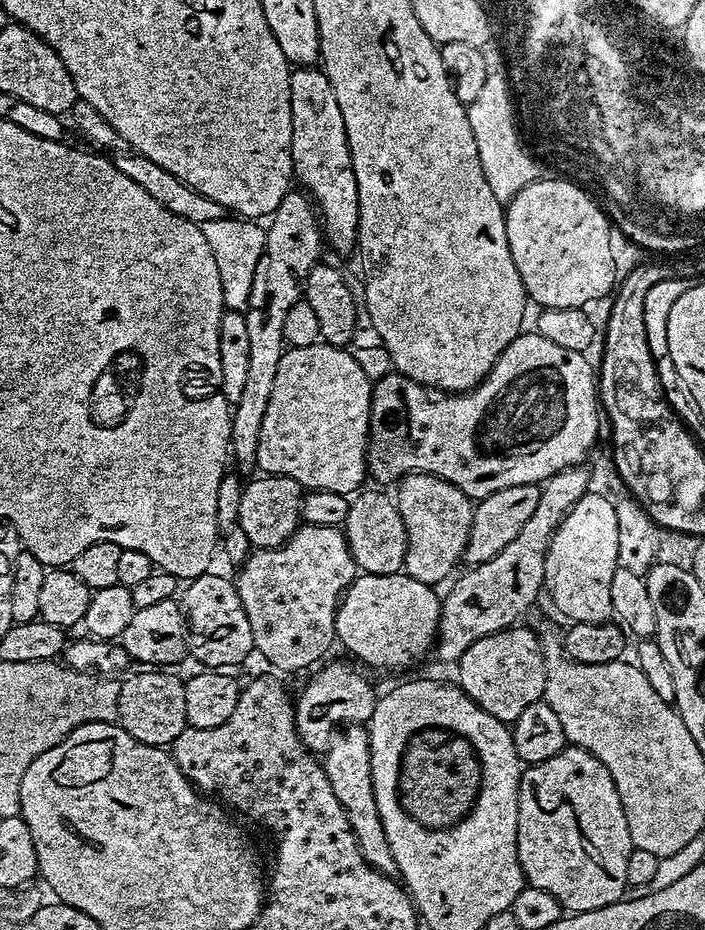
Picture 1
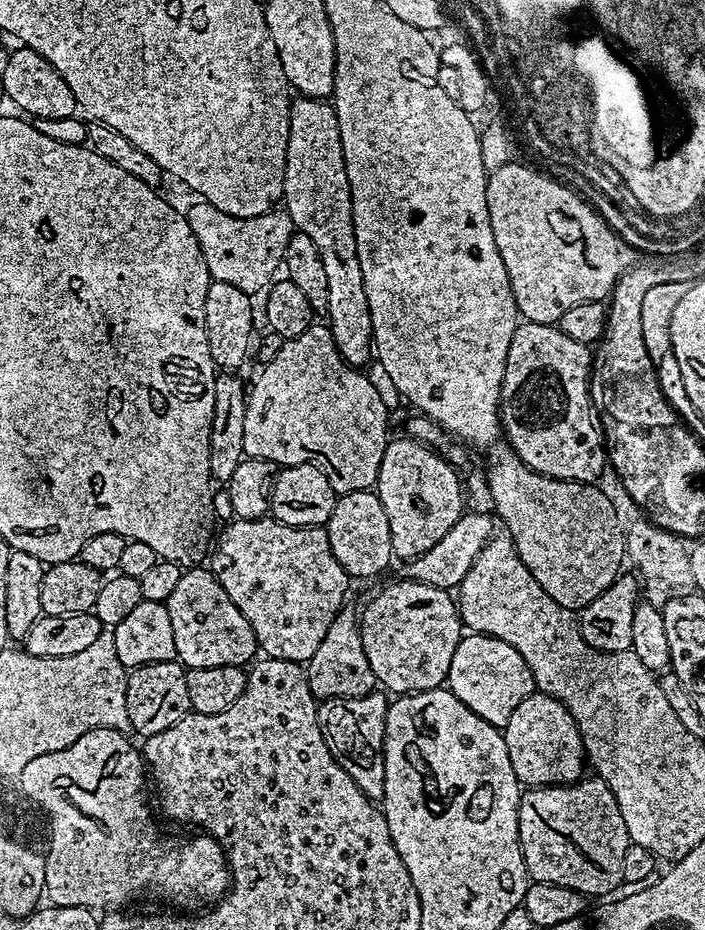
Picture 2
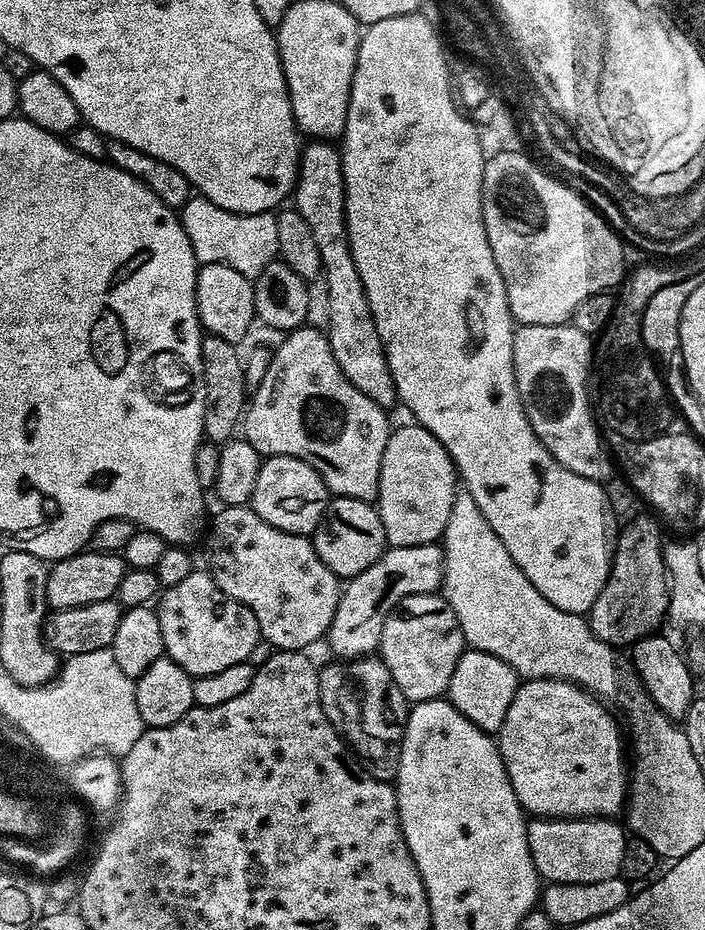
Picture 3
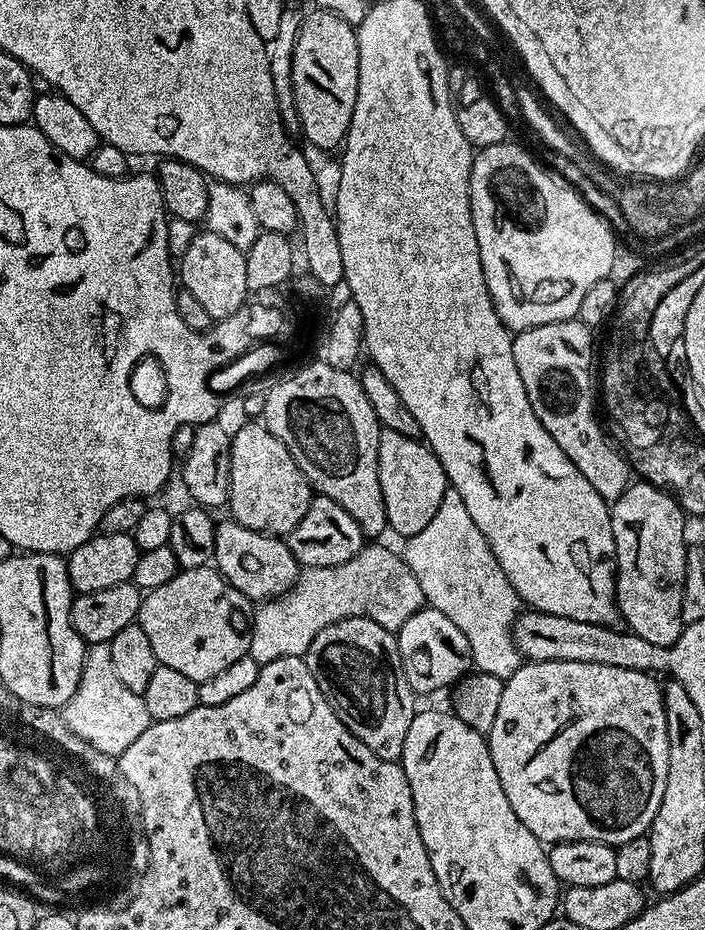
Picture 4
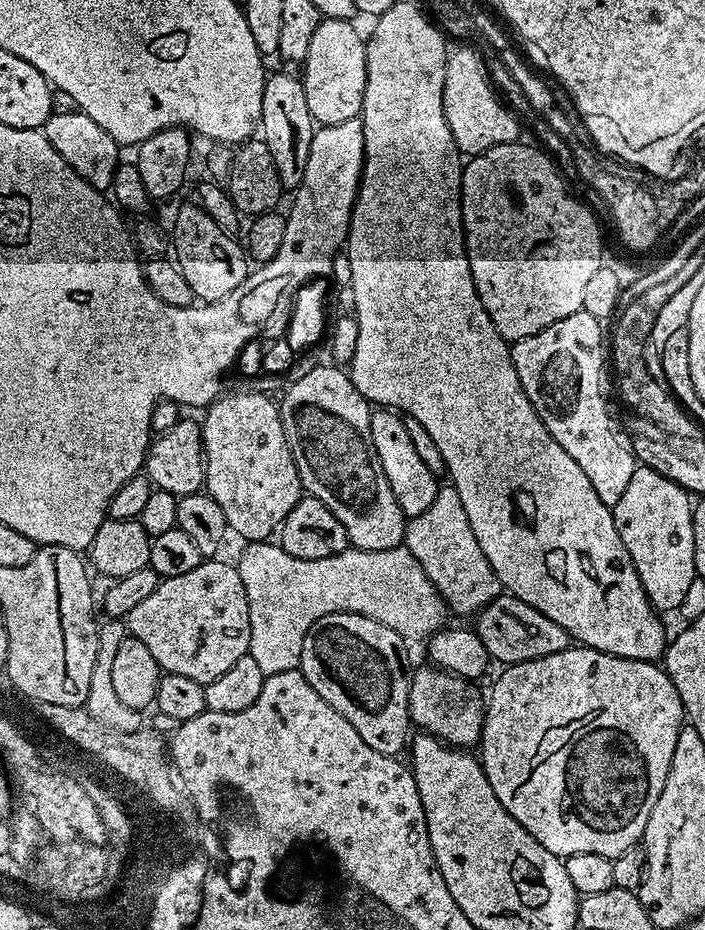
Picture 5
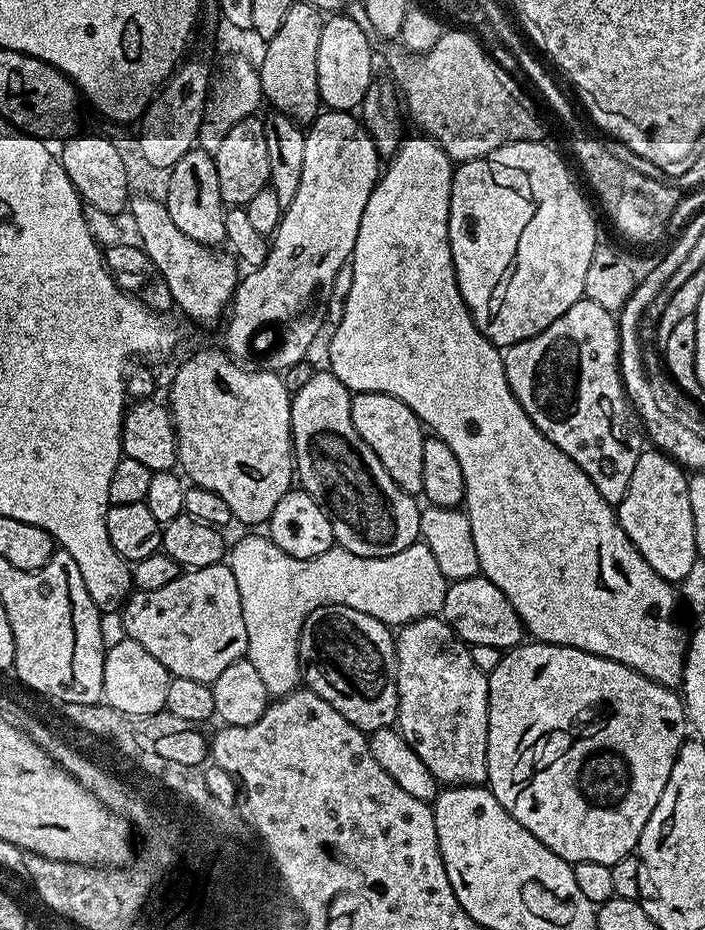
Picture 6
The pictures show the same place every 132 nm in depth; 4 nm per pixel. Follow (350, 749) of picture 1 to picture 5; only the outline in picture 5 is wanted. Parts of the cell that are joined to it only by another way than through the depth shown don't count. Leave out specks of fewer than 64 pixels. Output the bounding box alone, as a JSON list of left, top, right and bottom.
[299,612,410,757]

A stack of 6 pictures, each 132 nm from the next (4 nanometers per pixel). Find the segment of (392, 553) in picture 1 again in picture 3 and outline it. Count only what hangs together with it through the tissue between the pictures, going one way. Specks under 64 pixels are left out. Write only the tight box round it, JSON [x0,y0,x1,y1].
[311,496,386,578]

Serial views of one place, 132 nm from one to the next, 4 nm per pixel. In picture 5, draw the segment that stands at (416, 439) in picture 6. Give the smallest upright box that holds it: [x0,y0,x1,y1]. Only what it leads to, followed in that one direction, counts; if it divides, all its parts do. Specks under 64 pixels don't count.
[370,410,438,518]

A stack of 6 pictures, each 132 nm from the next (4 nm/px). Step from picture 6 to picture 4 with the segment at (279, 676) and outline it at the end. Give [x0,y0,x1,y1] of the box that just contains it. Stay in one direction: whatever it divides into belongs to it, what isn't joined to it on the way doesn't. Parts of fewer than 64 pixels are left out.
[250,542,426,665]

